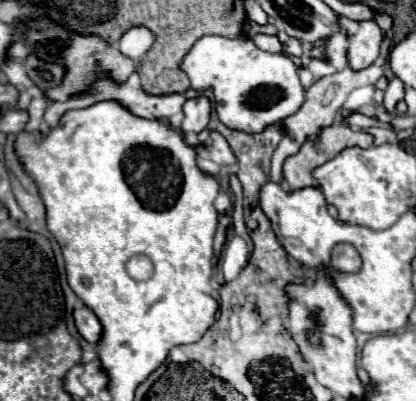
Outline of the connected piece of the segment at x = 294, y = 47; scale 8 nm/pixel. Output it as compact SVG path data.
M279 31L277 37L279 37L279 41L281 41L281 45L283 45L283 51L285 51L287 55L301 55L301 53L303 53L303 47L301 47L301 43L299 43L297 39L291 39L291 37L289 37L287 33L283 33L283 31Z

